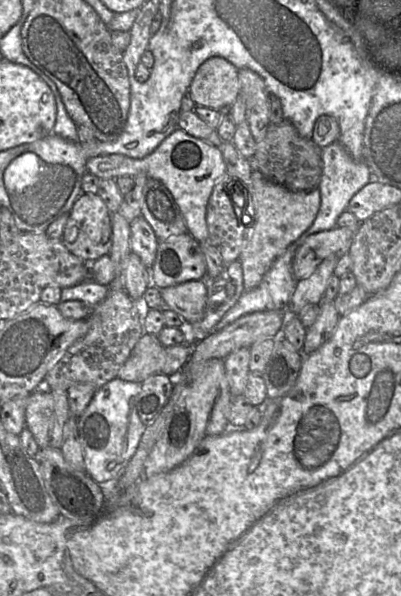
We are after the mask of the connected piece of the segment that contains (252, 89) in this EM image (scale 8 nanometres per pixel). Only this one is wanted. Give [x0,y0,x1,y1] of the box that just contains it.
[238,68,271,143]

